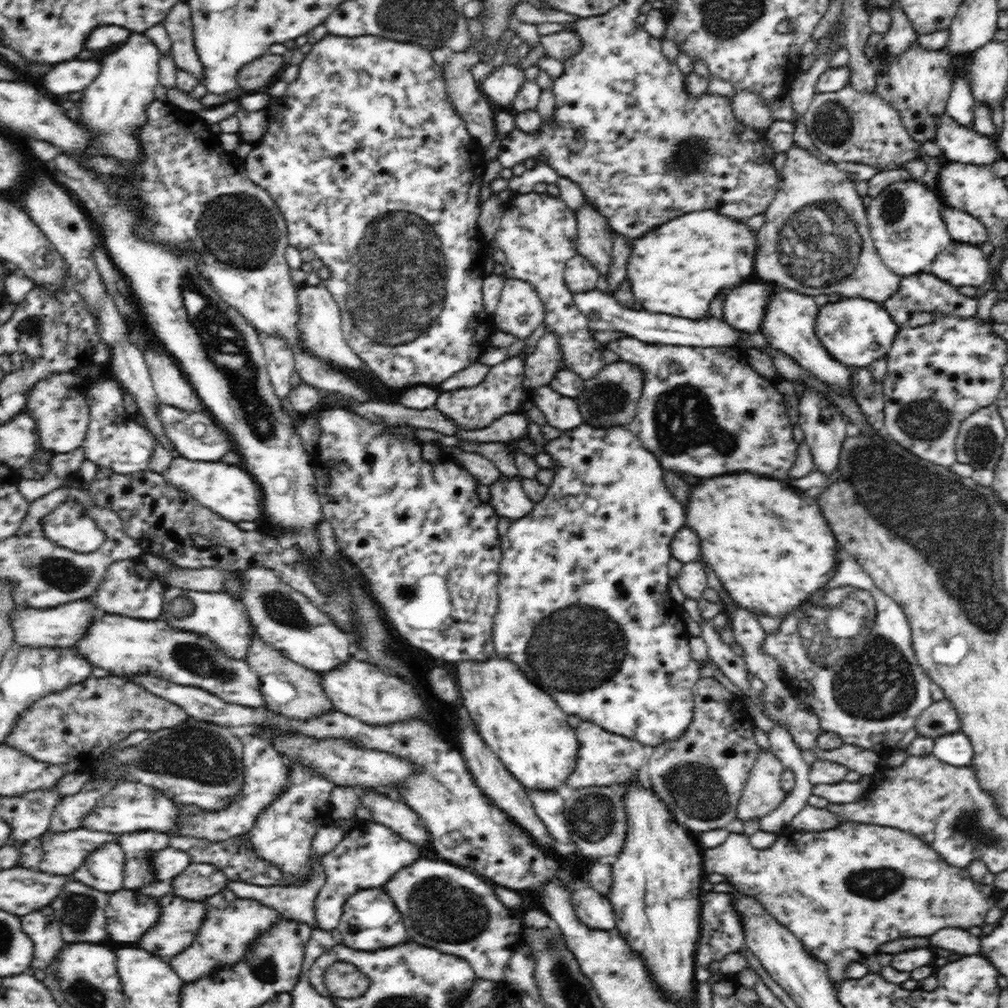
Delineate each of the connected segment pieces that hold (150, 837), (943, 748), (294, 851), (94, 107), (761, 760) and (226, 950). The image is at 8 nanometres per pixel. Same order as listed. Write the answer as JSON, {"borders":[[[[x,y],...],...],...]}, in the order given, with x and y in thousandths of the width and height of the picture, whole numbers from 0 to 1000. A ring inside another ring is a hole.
{"borders":[[[[155,824],[123,826],[116,836],[124,847],[123,881],[135,885],[147,876],[157,874],[156,869],[152,869],[151,852],[157,844],[168,840],[167,827]]],[[[954,725],[928,732],[924,748],[931,754],[947,761],[962,760],[966,752],[964,737]]],[[[286,757],[287,781],[260,805],[258,812],[246,825],[251,844],[256,851],[276,859],[284,871],[306,875],[308,862],[308,836],[314,823],[328,814],[327,787],[331,779],[319,769],[313,768],[300,757]]],[[[130,32],[126,40],[99,61],[99,73],[81,91],[79,119],[93,131],[87,155],[101,153],[117,155],[116,159],[137,159],[137,123],[145,119],[145,103],[153,101],[154,88],[158,85],[158,60],[160,53],[155,44],[142,33]]],[[[755,744],[731,798],[731,811],[734,813],[755,813],[776,798],[780,790],[775,783],[778,764],[779,760],[767,745]]],[[[225,881],[218,887],[204,891],[202,897],[204,897],[206,905],[204,905],[204,911],[200,915],[196,929],[171,954],[173,962],[177,964],[177,968],[181,968],[181,972],[185,975],[192,974],[192,972],[204,968],[206,964],[210,964],[210,960],[218,960],[218,958],[226,960],[232,958],[234,954],[242,954],[240,952],[242,946],[248,944],[246,938],[258,927],[262,929],[270,917],[282,914],[282,911],[268,899],[260,898],[260,895],[254,893],[238,892]]]]}

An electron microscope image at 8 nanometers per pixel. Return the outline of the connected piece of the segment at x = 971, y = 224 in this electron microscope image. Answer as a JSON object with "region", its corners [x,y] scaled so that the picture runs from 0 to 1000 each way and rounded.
{"region":[[[938,203],[934,211],[939,228],[947,240],[957,240],[970,245],[978,242],[978,226],[966,214]]]}

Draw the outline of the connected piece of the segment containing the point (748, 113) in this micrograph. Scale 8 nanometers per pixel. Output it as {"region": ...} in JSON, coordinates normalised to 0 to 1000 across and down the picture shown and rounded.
{"region":[[[732,90],[724,100],[728,115],[744,129],[760,129],[767,122],[765,103],[759,103],[753,93]]]}

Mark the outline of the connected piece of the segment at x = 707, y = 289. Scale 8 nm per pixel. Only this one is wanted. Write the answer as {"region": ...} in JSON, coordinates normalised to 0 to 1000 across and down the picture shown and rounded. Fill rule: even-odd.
{"region":[[[710,207],[683,210],[662,222],[651,225],[626,240],[626,253],[622,260],[621,276],[626,282],[630,298],[643,310],[657,311],[687,317],[696,317],[702,312],[704,300],[714,288],[728,286],[749,275],[748,257],[751,247],[750,231],[742,226],[742,220],[728,216]]]}

